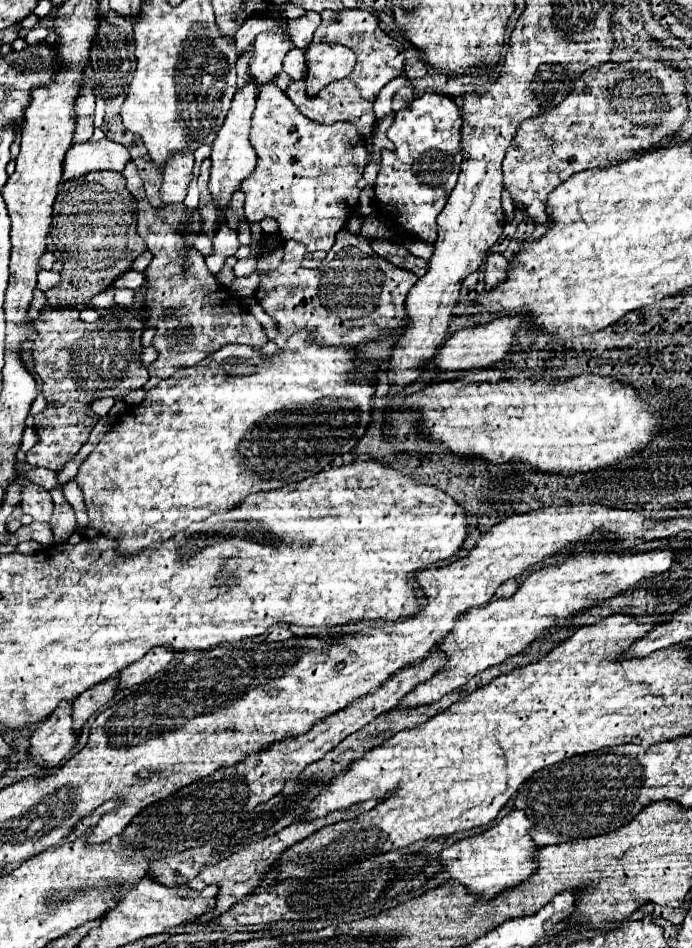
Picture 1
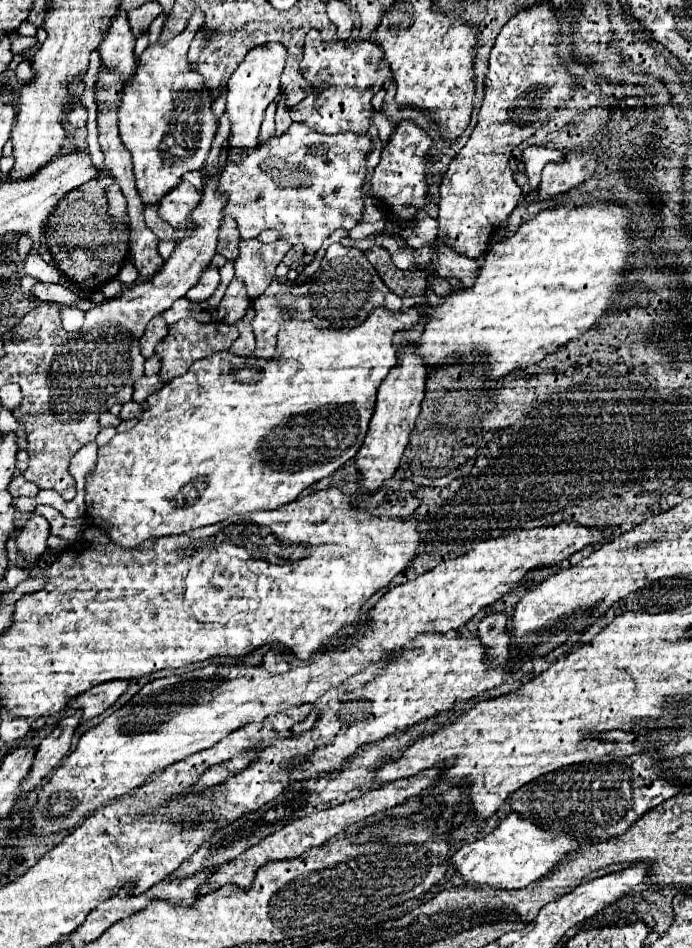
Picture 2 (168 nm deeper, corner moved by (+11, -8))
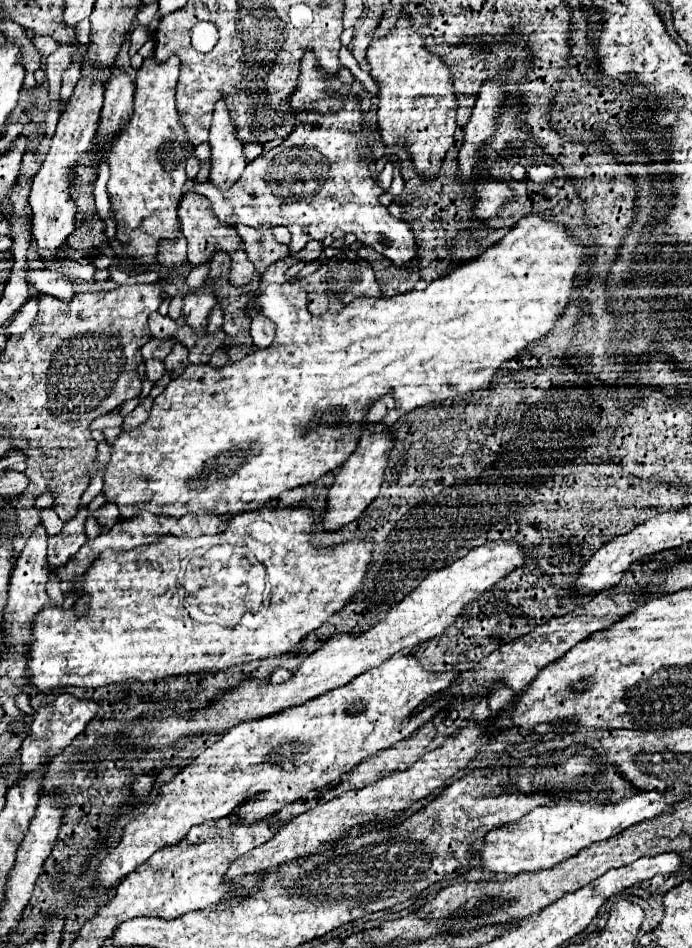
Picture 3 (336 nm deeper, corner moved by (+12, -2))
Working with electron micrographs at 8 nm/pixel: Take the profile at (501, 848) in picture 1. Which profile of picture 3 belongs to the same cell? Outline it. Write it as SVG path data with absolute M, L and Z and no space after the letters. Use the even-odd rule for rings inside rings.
M639 792L631 798L621 800L619 804L609 806L597 806L593 802L557 802L553 806L539 806L525 814L519 822L503 824L501 828L487 832L479 848L481 866L489 872L507 876L545 870L575 856L581 848L593 842L617 836L631 824L655 818L657 814L669 810L671 806L659 792Z

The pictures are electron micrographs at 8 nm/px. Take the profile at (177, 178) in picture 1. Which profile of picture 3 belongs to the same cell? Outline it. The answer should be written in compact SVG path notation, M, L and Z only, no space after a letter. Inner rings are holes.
M187 192L183 198L181 198L181 204L177 208L177 214L179 214L179 224L181 224L181 232L183 236L187 238L189 242L189 250L187 250L187 262L191 266L197 266L201 262L207 262L211 260L213 252L219 248L219 250L225 250L229 256L231 256L231 284L233 286L243 286L243 276L253 276L251 272L255 272L253 264L249 262L247 254L243 252L243 244L241 244L241 238L237 236L235 228L233 226L227 226L227 224L221 224L217 220L217 216L213 214L211 210L211 204L205 196L201 194L193 194L193 192Z

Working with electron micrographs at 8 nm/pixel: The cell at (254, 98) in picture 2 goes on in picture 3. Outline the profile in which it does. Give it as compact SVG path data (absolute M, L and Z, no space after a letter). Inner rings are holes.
M225 98L215 104L213 124L211 124L211 174L209 180L221 188L229 188L241 178L245 168L243 148L245 144L237 138L237 126L225 106Z

